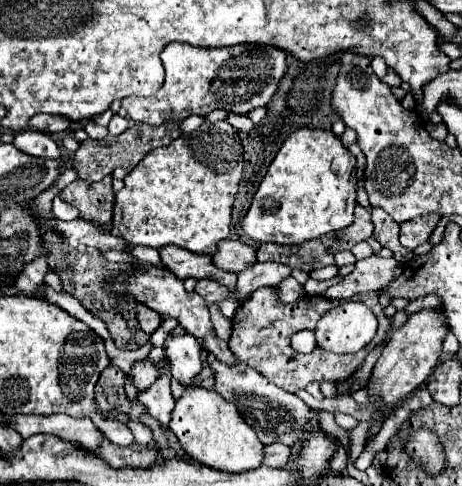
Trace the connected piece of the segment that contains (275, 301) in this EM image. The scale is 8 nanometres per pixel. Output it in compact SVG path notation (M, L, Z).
M261 287L253 291L247 301L243 301L243 305L247 305L247 319L243 319L241 315L233 317L233 333L228 346L239 361L259 369L261 375L265 375L269 381L291 393L303 389L307 383L313 381L345 381L363 363L365 355L373 349L373 343L369 343L353 355L335 355L319 347L313 353L303 355L291 347L293 333L301 329L315 329L319 317L337 303L339 301L331 301L321 295L305 295L295 303L283 303L275 287Z

